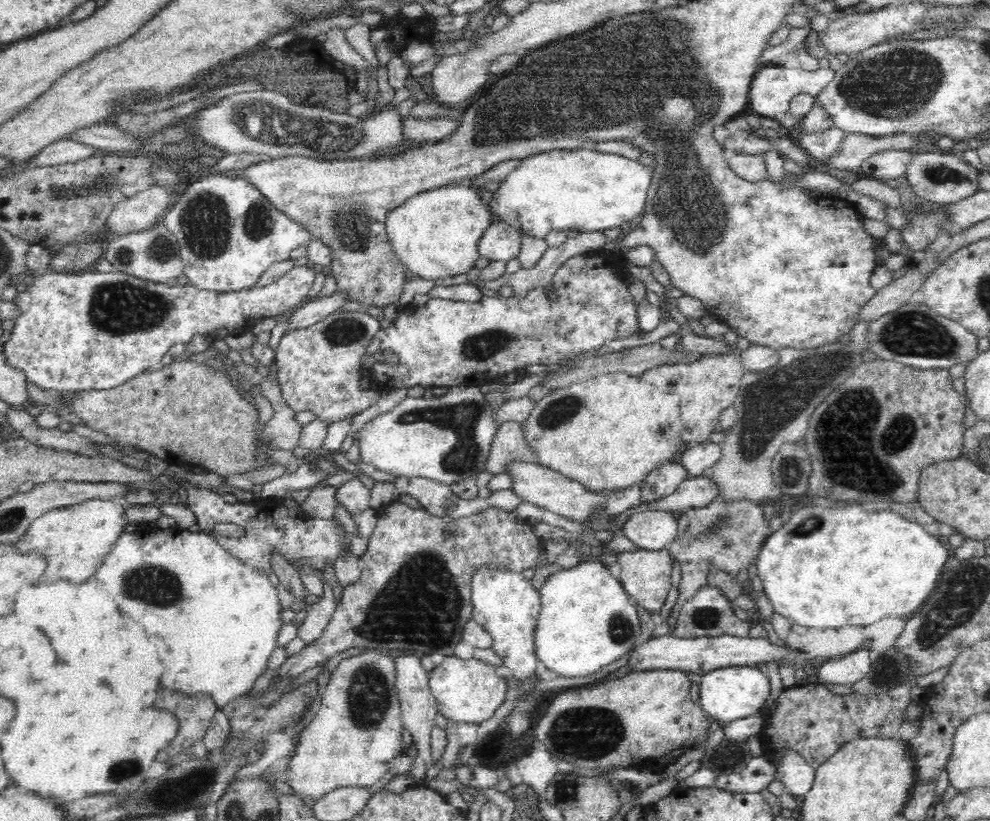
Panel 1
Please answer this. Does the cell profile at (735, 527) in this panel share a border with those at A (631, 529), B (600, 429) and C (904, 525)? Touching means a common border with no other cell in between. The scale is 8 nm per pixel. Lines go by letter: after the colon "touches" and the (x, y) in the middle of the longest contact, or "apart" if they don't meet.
A: touches (671, 541)
B: apart
C: touches (759, 549)

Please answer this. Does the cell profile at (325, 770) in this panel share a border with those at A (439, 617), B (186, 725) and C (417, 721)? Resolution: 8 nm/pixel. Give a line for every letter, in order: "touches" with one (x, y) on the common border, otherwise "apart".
A: touches (373, 649)
B: apart
C: touches (397, 694)

